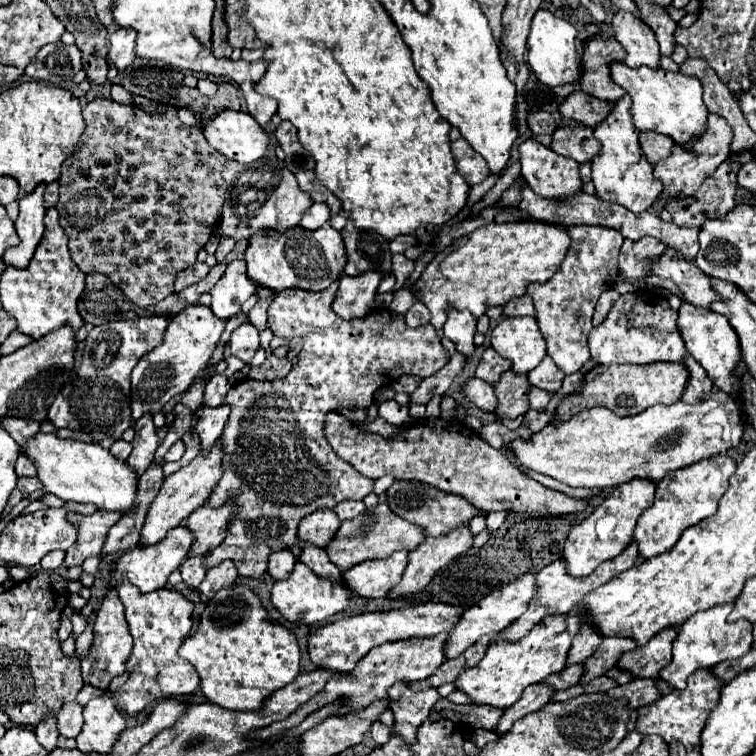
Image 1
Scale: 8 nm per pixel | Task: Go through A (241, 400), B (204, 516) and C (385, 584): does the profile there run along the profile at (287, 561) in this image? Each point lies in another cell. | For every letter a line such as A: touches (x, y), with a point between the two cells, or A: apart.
A: touches (271, 553)
B: apart
C: apart

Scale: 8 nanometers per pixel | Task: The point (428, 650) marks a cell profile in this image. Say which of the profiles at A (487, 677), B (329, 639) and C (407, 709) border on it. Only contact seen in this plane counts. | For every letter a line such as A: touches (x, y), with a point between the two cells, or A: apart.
A: apart
B: touches (396, 641)
C: touches (394, 684)

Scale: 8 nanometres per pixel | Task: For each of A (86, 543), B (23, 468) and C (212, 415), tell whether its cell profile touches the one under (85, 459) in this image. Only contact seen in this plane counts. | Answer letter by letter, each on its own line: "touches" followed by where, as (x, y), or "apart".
A: touches (110, 511)
B: touches (31, 460)
C: apart

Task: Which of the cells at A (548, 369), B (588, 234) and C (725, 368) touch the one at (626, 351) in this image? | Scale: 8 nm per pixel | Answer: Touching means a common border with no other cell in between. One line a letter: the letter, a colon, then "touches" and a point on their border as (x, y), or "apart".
A: apart
B: touches (587, 343)
C: touches (680, 333)

